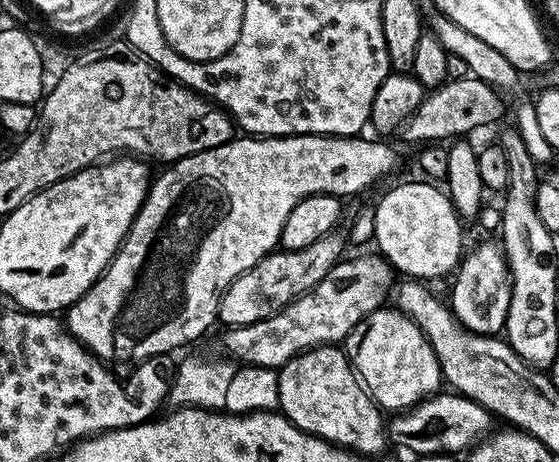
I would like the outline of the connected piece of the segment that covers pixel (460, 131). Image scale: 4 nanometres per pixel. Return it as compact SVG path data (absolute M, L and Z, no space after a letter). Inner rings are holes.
M468 75L455 80L448 79L424 96L421 107L417 107L417 111L403 126L401 136L407 141L419 141L418 143L447 143L471 135L467 133L502 119L502 100L504 98L499 90L476 77Z

